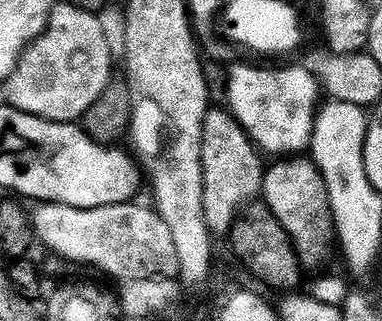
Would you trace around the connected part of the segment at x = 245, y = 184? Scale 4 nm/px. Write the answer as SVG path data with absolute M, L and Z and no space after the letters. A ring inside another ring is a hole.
M208 109L207 117L203 120L203 153L206 182L208 181L207 186L202 187L205 224L212 235L226 235L235 223L240 207L250 203L254 194L256 197L265 166L264 163L259 163L260 151L239 126L239 121L226 109Z

